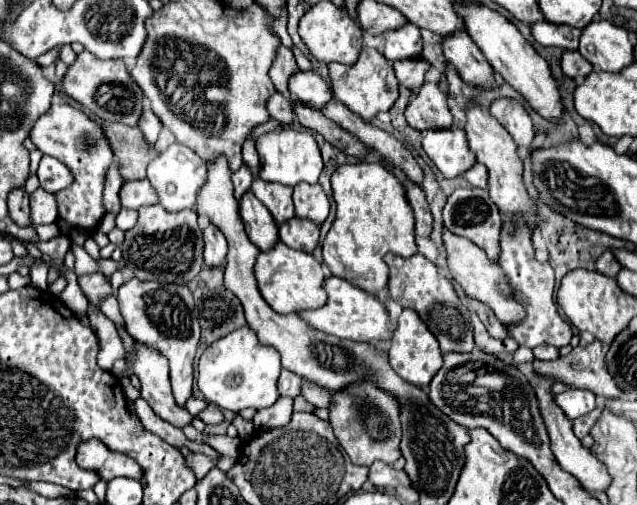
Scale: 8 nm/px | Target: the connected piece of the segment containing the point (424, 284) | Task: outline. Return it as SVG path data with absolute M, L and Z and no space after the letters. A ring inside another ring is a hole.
M387 253L383 261L389 267L389 297L397 301L401 307L415 309L421 321L429 327L429 331L437 337L441 351L457 351L457 353L469 353L475 343L473 343L473 327L469 319L469 311L463 307L461 299L457 297L451 281L439 273L439 269L427 261L421 253L415 253L409 259L403 259L399 255Z

